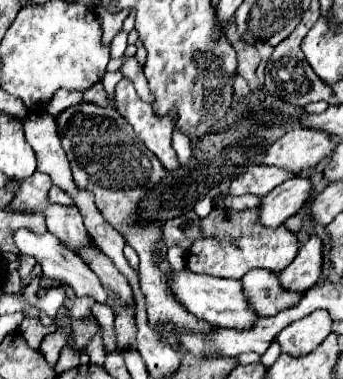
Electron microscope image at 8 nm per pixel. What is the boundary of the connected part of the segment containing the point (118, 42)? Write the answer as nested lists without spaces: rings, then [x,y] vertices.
[[[121,30],[110,43],[111,58],[121,57],[127,48],[128,33]]]

